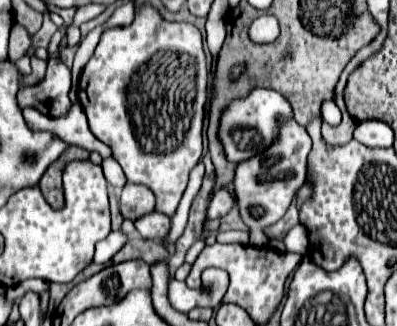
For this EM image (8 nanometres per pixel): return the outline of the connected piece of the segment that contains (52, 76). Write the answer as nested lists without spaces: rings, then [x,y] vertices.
[[[59,46],[56,47],[56,57],[49,57],[44,81],[40,81],[36,87],[24,87],[18,91],[20,107],[34,107],[48,117],[62,117],[68,107],[71,107],[72,103],[68,97],[72,86],[71,70],[58,58],[58,49]]]

